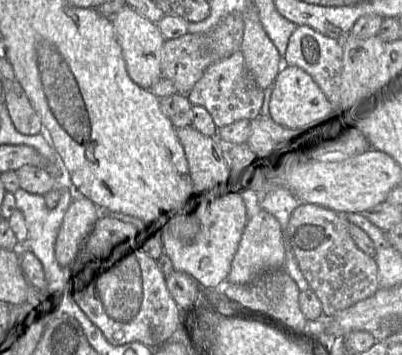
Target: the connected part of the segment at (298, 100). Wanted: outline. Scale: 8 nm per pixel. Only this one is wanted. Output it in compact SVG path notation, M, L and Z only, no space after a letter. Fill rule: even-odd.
M286 65L277 75L269 101L269 115L274 122L296 128L314 123L330 113L332 107L314 79L302 68Z

